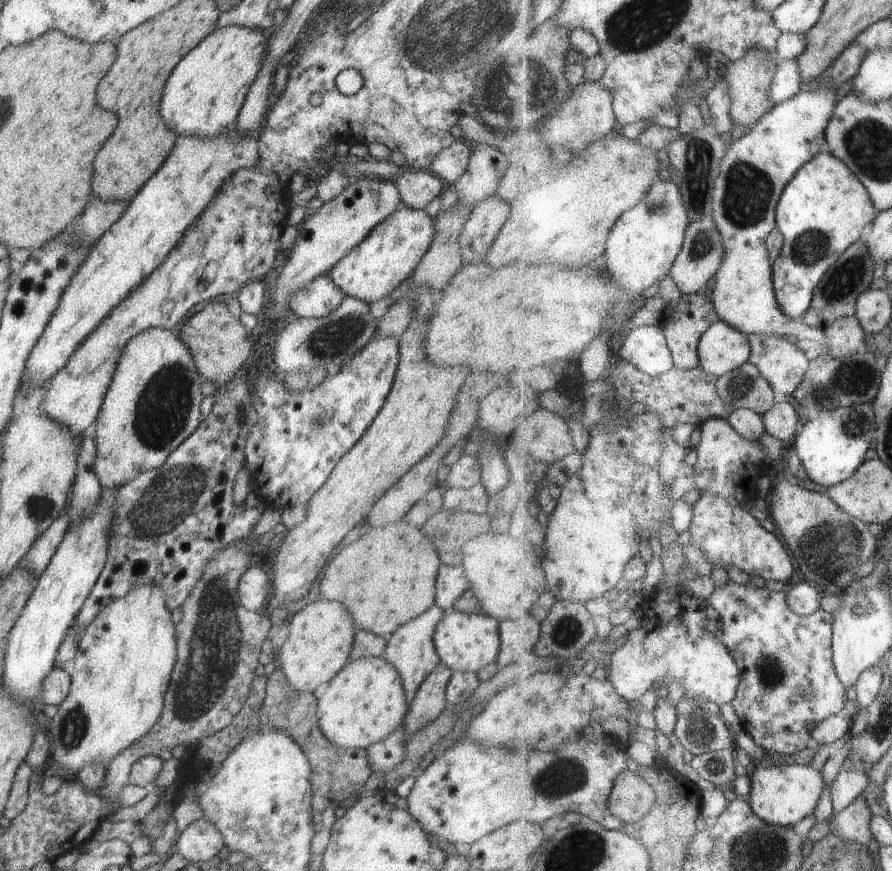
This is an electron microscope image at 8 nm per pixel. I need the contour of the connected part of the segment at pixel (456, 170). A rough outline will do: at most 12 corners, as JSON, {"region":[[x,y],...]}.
{"region":[[454,141],[432,161],[430,171],[449,186],[467,171],[472,145]]}

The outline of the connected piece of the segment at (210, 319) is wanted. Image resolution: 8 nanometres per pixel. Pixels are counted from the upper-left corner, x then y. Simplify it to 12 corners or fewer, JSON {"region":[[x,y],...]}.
{"region":[[211,300],[178,327],[198,372],[226,384],[254,340]]}

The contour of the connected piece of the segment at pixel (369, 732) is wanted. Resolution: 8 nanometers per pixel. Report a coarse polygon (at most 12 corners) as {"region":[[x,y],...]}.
{"region":[[362,657],[328,682],[316,718],[332,744],[366,749],[403,724],[402,678]]}

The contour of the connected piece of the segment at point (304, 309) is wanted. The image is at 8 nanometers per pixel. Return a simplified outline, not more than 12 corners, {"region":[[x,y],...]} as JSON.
{"region":[[329,275],[288,298],[297,317],[324,318],[345,296]]}

